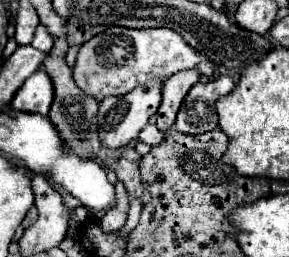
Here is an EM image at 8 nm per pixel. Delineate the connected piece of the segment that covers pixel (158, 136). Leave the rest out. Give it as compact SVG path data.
M146 125L142 131L140 131L140 139L144 143L148 143L150 147L154 145L160 145L160 141L164 141L164 137L168 137L166 133L160 133L160 129L156 125Z

